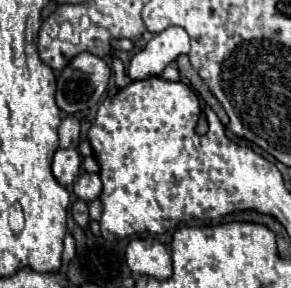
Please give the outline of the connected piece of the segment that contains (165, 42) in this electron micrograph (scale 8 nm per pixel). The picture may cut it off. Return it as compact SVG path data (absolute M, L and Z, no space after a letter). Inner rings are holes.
M167 27L131 57L129 77L135 81L161 75L163 69L171 65L181 53L189 53L189 35L181 27Z

